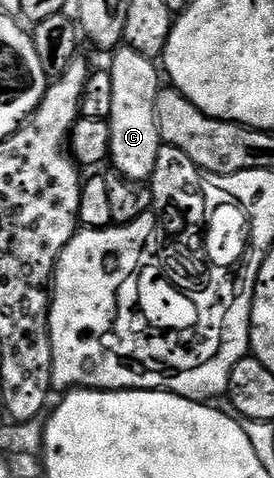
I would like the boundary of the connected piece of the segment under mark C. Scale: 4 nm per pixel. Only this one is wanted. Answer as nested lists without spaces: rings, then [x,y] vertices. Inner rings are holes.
[[[127,45],[112,52],[111,59],[113,64],[107,67],[111,77],[109,159],[117,166],[114,167],[116,174],[126,179],[149,181],[153,177],[155,157],[159,157],[159,149],[163,146],[157,124],[157,93],[163,86],[163,79],[154,60],[143,57],[143,53],[135,53],[135,49]]]

